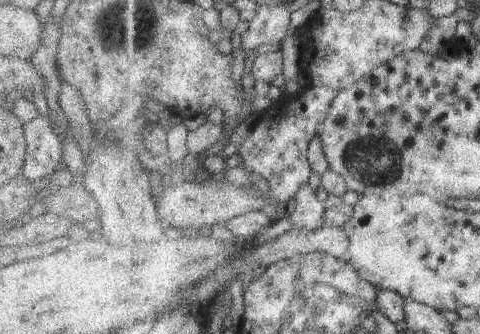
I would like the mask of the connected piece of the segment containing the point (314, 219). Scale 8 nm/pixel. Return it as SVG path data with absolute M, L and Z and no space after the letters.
M307 182L299 194L297 194L296 205L292 207L290 220L298 228L305 228L314 231L326 224L329 209L325 206L319 195Z

